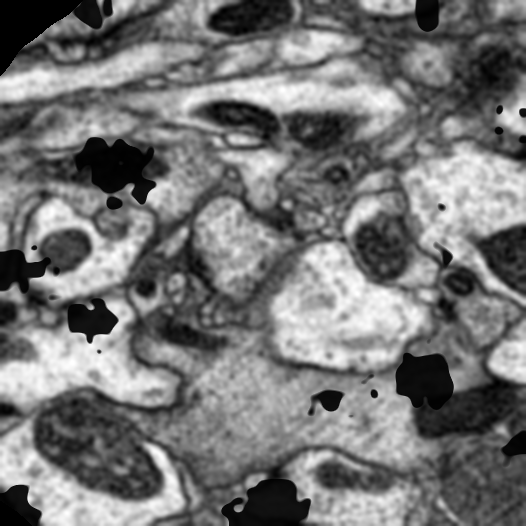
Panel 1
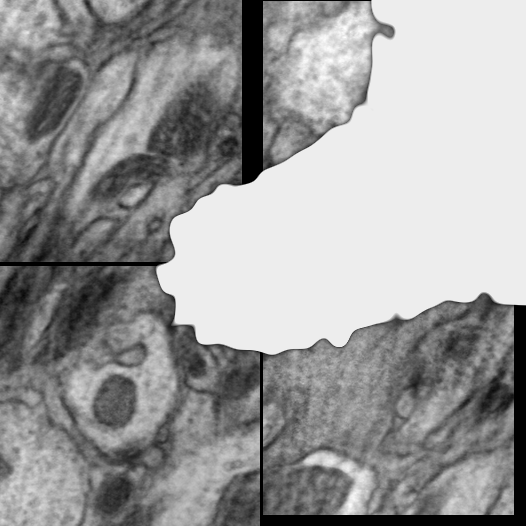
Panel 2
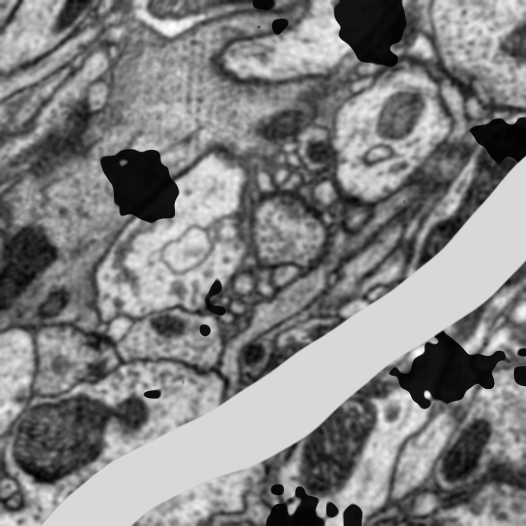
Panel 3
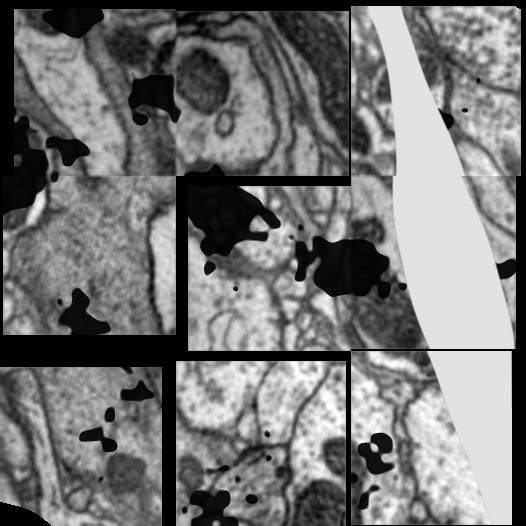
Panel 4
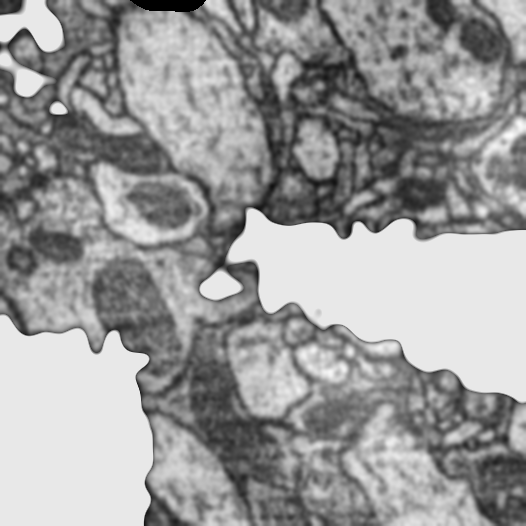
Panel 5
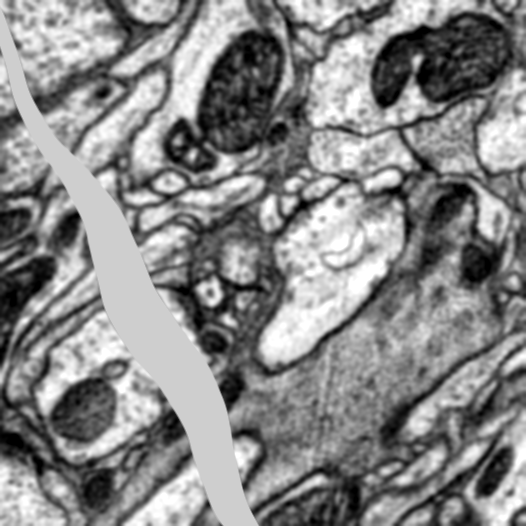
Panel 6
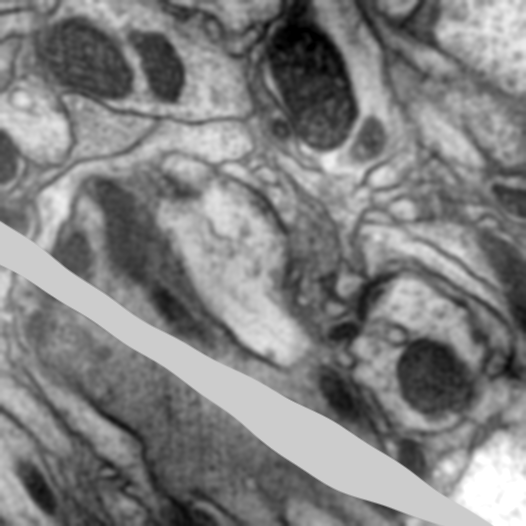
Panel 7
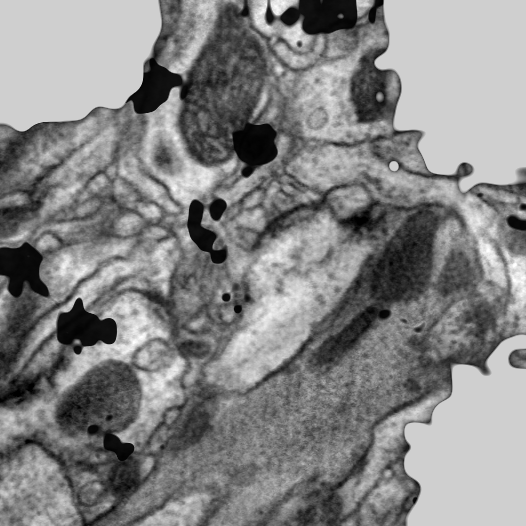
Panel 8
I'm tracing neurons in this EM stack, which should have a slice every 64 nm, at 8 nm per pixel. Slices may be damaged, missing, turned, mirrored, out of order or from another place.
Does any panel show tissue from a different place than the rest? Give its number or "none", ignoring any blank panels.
5

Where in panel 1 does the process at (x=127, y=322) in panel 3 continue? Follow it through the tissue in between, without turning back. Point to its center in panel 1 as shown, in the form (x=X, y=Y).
(x=433, y=297)

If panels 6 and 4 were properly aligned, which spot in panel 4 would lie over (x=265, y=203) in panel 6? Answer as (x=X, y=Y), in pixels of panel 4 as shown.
(x=301, y=286)

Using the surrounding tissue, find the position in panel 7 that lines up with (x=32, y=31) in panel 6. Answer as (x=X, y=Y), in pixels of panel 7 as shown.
(x=513, y=10)

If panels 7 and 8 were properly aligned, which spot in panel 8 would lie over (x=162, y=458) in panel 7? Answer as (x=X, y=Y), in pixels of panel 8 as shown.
(x=353, y=441)

